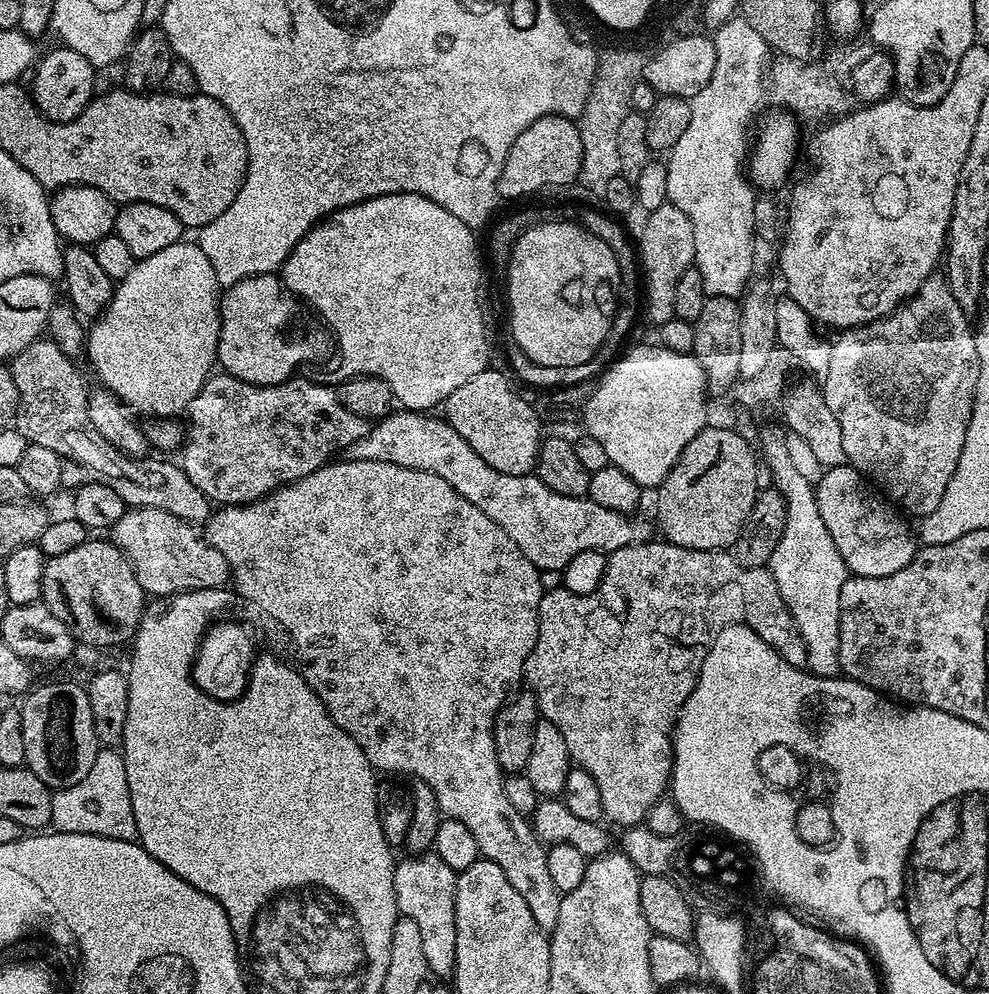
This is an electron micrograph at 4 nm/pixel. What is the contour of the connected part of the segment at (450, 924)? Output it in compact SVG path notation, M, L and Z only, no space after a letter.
M408 854L404 861L396 864L394 874L394 894L399 915L414 918L418 930L422 934L422 947L429 973L436 978L448 978L456 970L456 947L458 946L458 930L454 922L454 902L456 901L457 873L442 858L435 854Z

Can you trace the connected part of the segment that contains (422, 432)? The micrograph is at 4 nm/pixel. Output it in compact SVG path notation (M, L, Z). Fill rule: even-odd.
M393 410L383 420L375 421L367 434L350 445L346 456L349 460L394 462L394 466L438 474L438 478L450 482L462 498L474 502L486 518L494 518L494 522L510 534L514 546L530 558L535 568L545 573L559 573L568 565L570 558L574 558L574 554L582 554L582 550L607 554L622 546L643 544L650 536L647 526L640 520L631 520L634 519L631 515L607 509L589 498L558 494L535 474L502 474L494 470L494 466L486 466L486 462L470 450L470 442L466 442L454 426L436 414Z

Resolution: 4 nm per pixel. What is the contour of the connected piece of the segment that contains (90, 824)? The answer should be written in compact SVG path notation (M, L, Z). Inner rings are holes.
M101 747L82 782L55 789L52 793L51 827L58 832L90 834L107 840L135 841L134 806L130 806L130 786L126 786L126 762L115 747Z

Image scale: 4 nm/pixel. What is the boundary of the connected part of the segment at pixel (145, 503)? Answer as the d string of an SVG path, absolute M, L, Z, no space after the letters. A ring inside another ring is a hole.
M41 338L34 341L26 350L22 350L16 356L11 357L10 367L14 374L14 386L18 386L18 406L14 417L14 427L22 438L26 438L29 444L46 446L49 450L54 450L65 460L78 462L93 477L99 478L103 483L108 484L122 498L122 502L128 508L157 508L166 510L166 514L174 514L174 518L182 518L187 524L200 526L212 515L214 508L208 497L186 478L186 474L180 469L179 463L170 461L168 458L136 459L127 456L122 450L118 450L90 422L90 410L88 409L89 385L84 385L84 380L80 377L80 372L76 369L76 362L73 357L67 356L64 351L50 338Z

